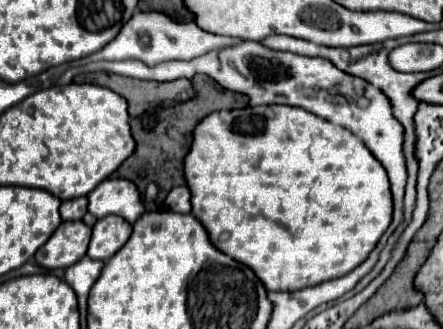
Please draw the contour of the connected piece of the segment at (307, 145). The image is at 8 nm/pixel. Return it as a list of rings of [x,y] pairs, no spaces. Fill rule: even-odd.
[[[260,105],[260,107],[214,111],[206,115],[192,131],[192,145],[188,155],[184,157],[184,179],[188,189],[192,191],[192,215],[200,219],[214,247],[230,255],[238,263],[252,267],[256,277],[264,283],[266,291],[298,291],[308,285],[318,285],[322,281],[330,281],[350,273],[370,255],[370,251],[376,247],[378,239],[388,229],[392,219],[392,193],[386,169],[364,147],[364,143],[348,129],[334,125],[322,117],[316,117],[300,107],[290,107],[290,105]]]

